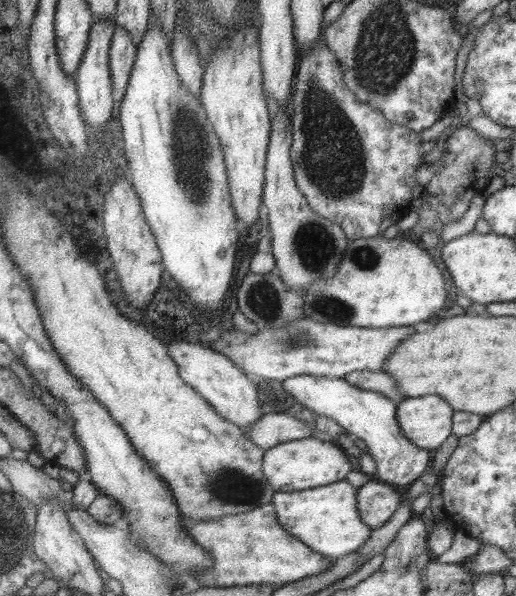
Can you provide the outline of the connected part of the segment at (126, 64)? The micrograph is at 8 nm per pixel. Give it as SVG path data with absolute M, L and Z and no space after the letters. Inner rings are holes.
M117 26L109 47L109 67L113 83L112 89L119 99L127 91L127 84L135 65L136 55L137 48L133 39L127 35L125 29Z

